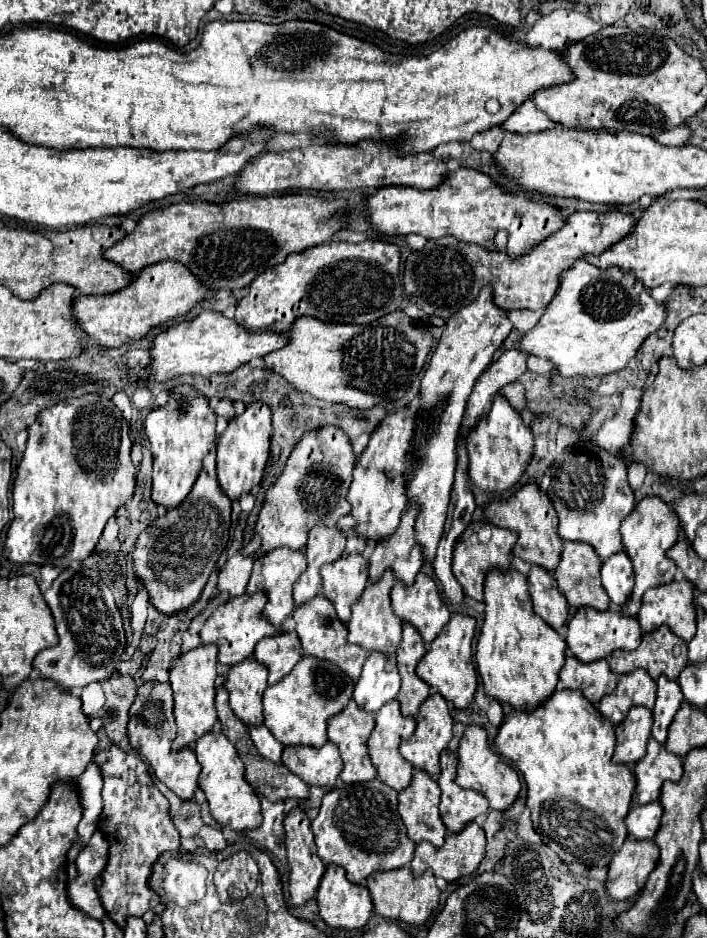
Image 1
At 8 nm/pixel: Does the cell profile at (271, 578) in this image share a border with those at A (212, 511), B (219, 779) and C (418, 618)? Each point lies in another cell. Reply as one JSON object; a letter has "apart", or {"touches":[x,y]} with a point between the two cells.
{"A":"apart","B":"apart","C":"apart"}

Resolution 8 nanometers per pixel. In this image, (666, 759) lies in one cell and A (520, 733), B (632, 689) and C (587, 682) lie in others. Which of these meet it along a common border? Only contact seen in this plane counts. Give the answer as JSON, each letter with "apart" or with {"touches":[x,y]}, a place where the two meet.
{"A":{"touches":[635,785]},"B":"apart","C":"apart"}

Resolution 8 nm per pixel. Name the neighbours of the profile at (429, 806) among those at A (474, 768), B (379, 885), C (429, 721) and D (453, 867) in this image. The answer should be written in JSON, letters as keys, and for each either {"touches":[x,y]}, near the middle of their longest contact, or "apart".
{"A":"apart","B":"apart","C":{"touches":[425,771]},"D":{"touches":[432,843]}}

